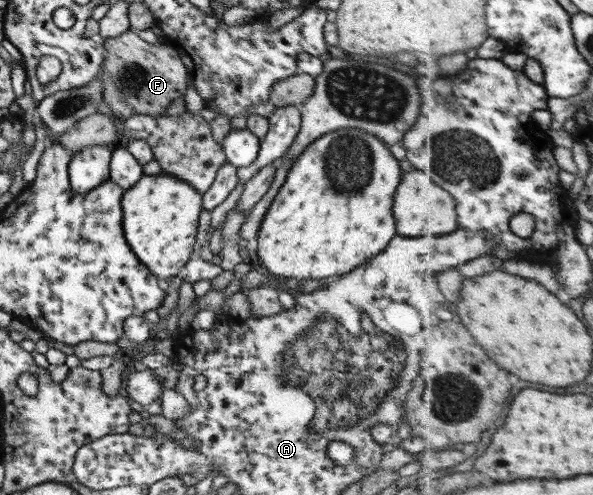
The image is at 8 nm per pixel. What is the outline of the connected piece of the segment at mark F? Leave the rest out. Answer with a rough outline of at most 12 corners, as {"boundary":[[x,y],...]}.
{"boundary":[[132,29],[104,40],[98,80],[118,122],[185,94],[177,52]]}

